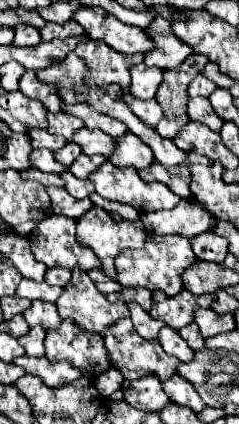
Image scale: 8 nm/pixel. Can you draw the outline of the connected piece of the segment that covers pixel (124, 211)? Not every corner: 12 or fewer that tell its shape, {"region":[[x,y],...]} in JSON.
{"region":[[92,193],[96,207],[118,213],[122,219],[136,221],[140,211],[124,203],[112,203]]}

